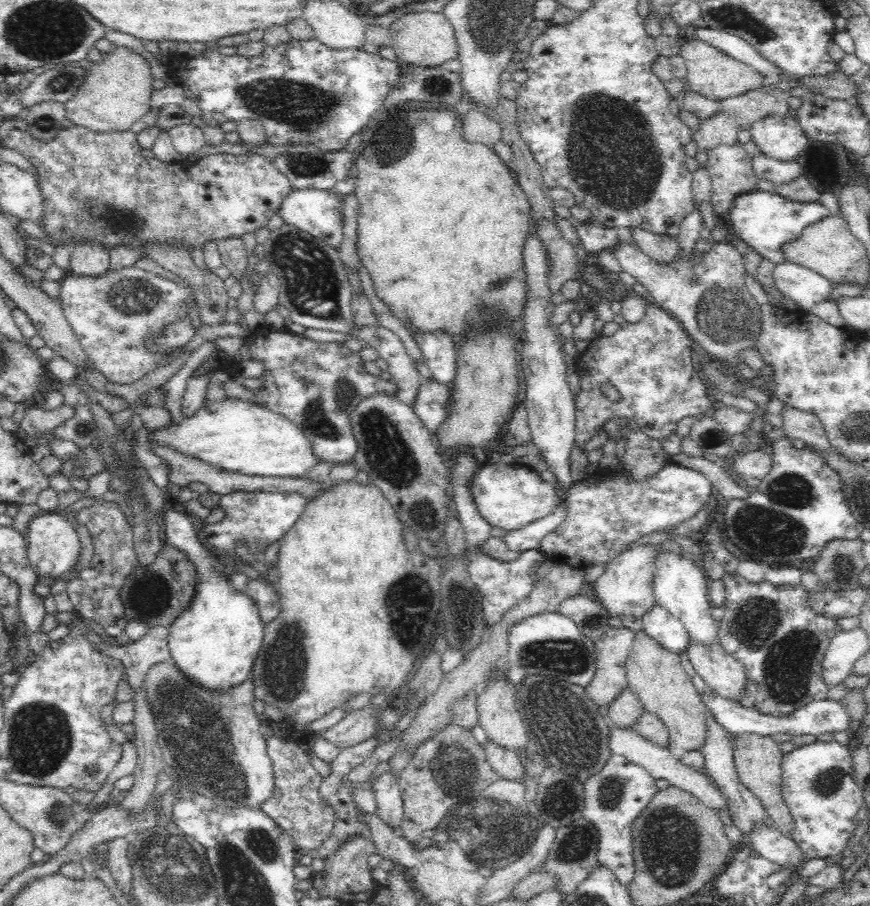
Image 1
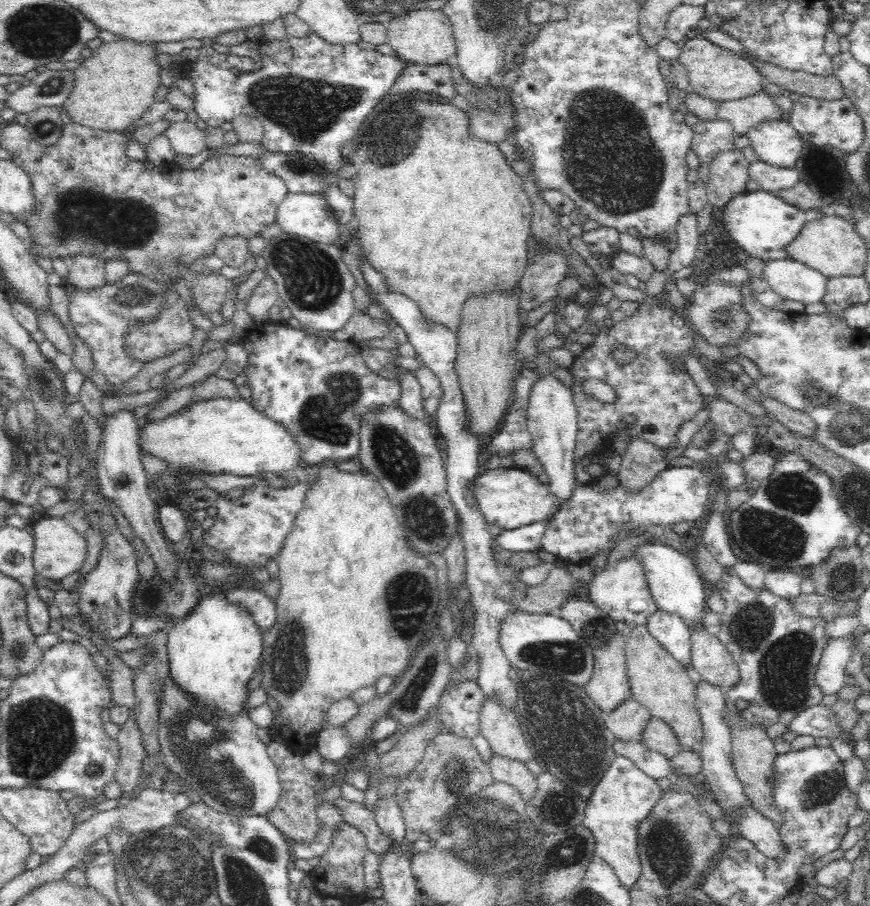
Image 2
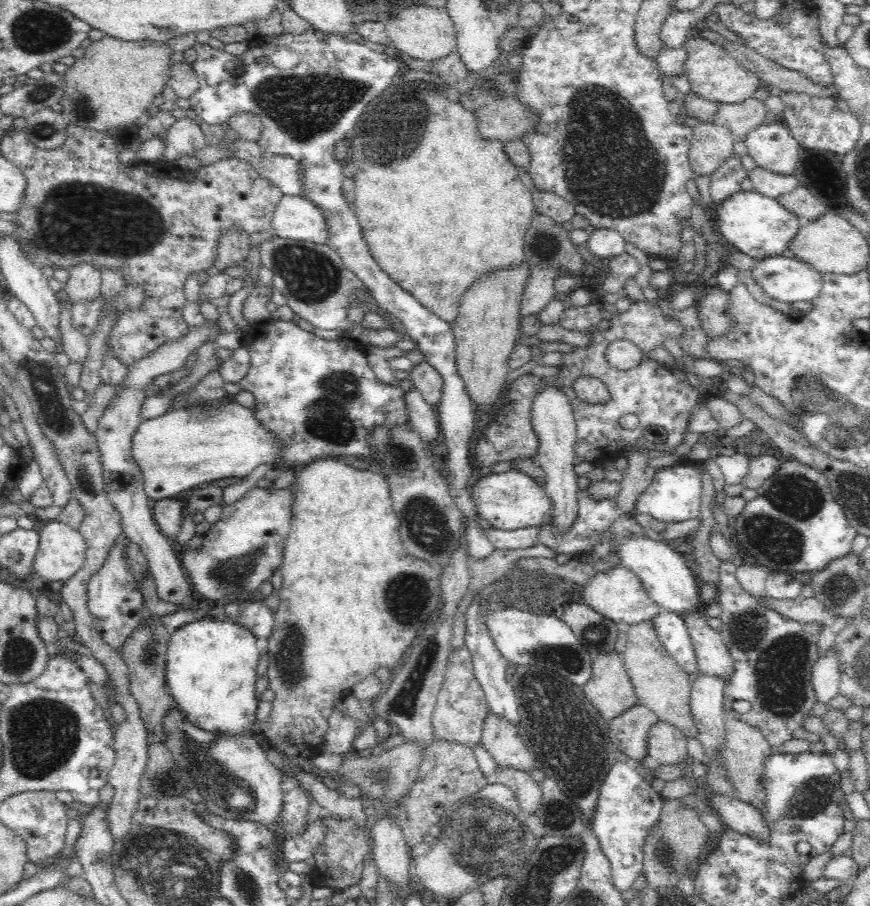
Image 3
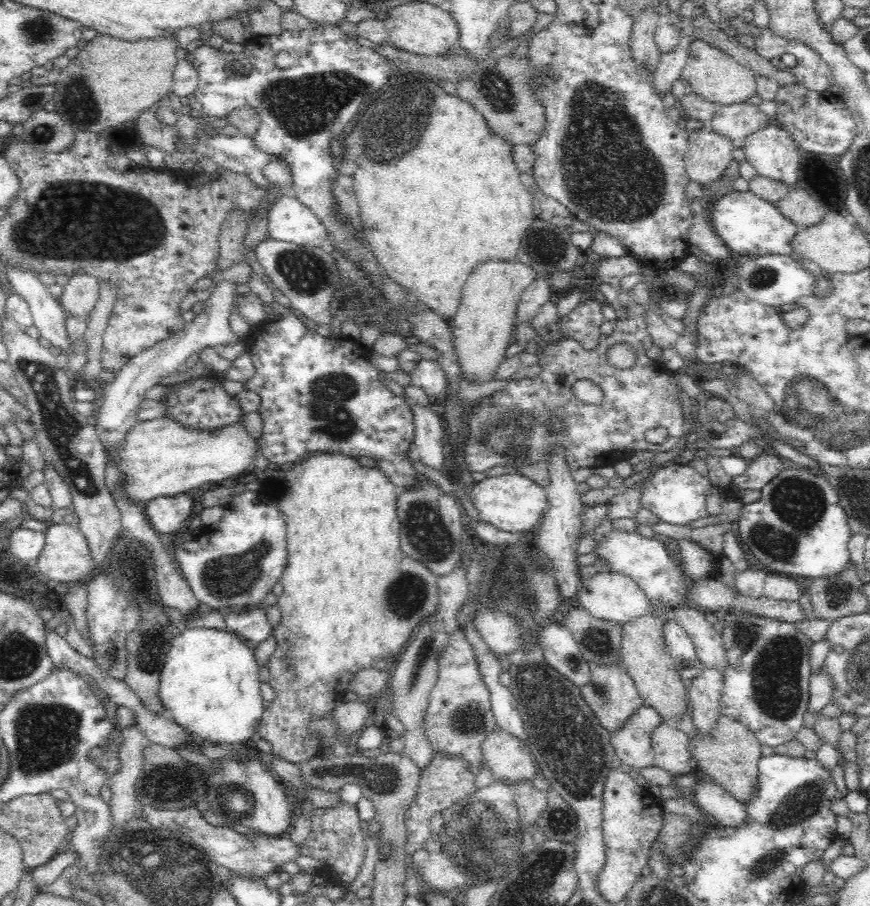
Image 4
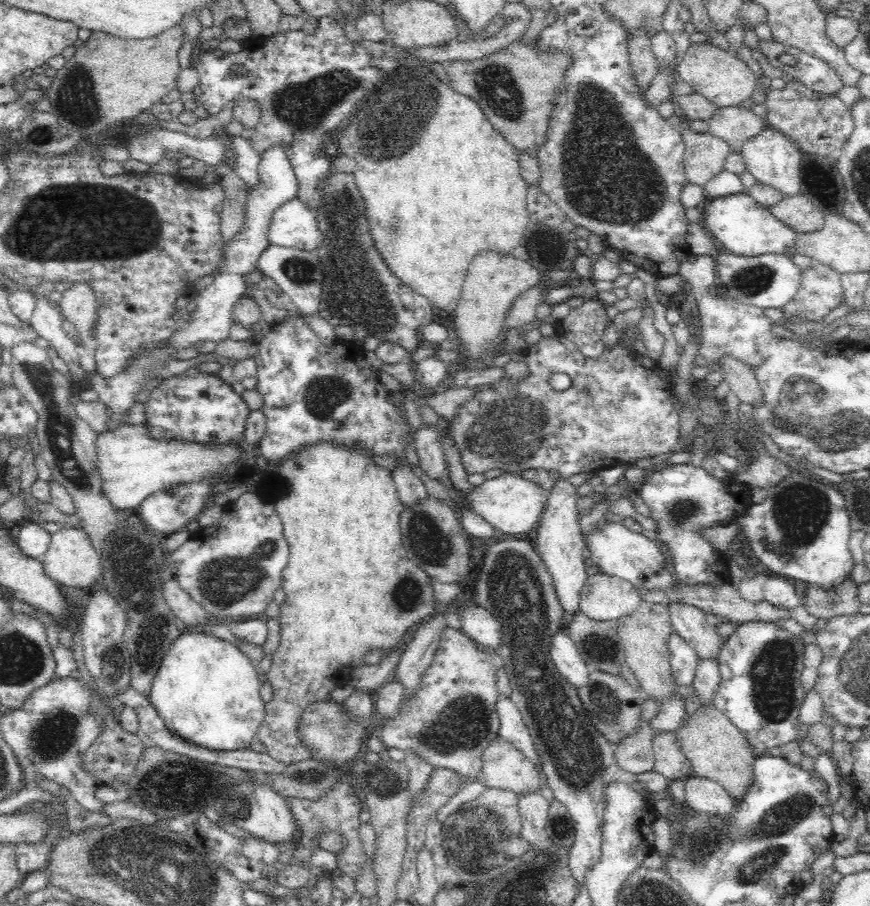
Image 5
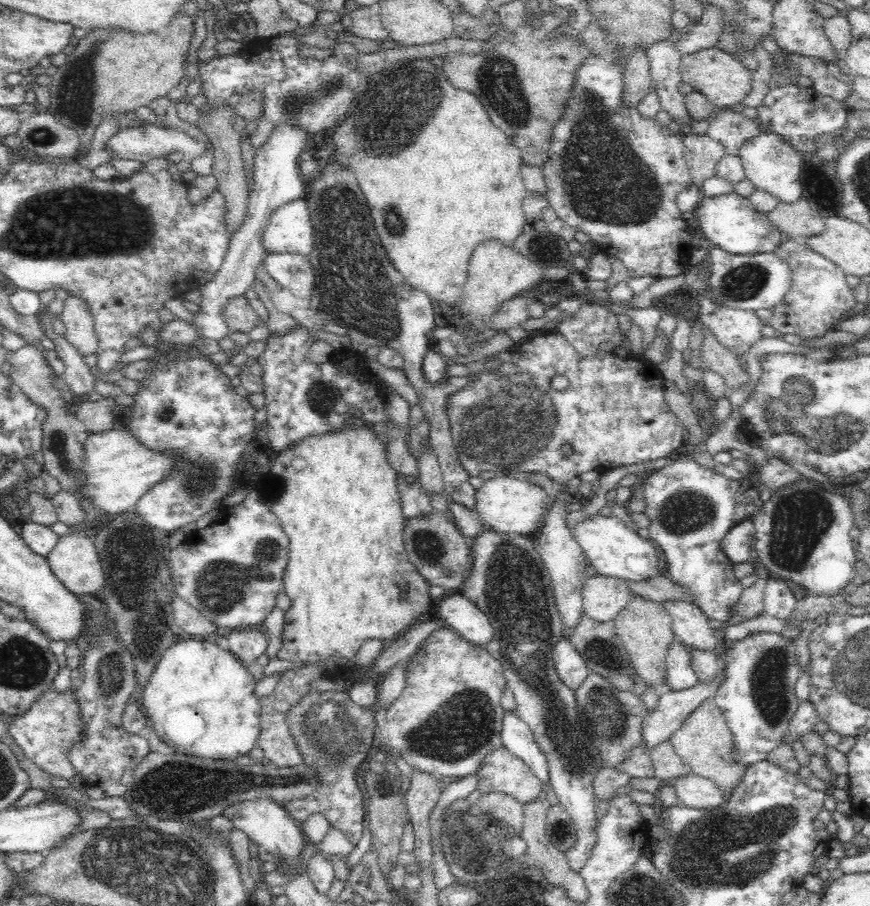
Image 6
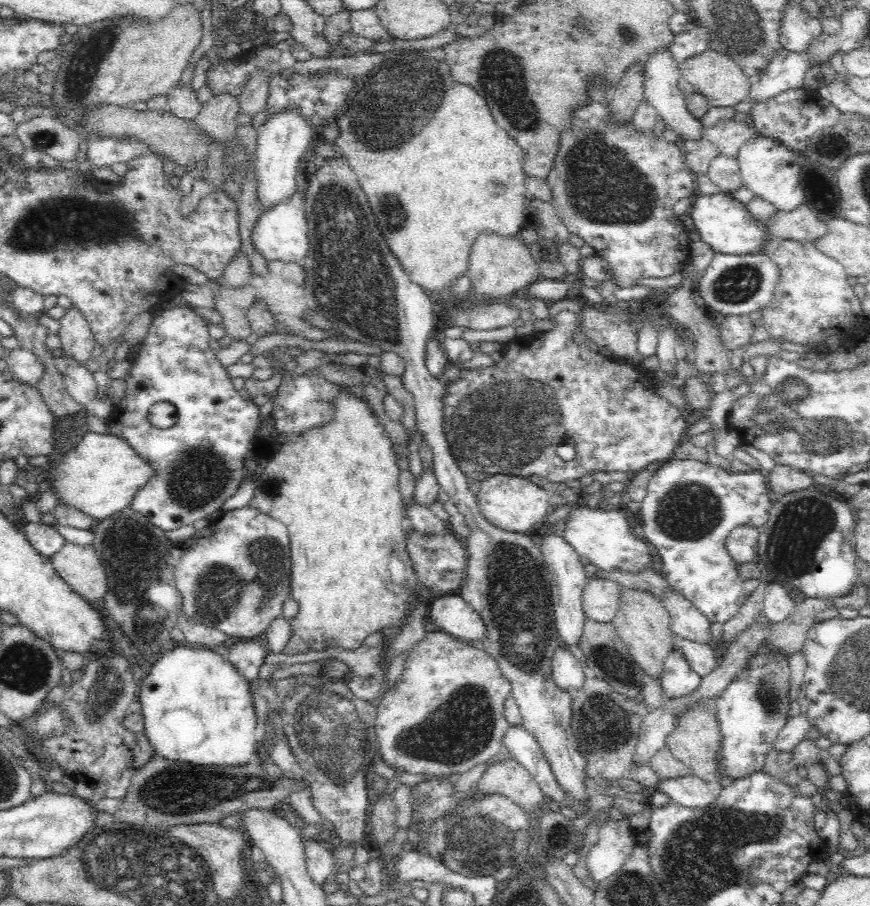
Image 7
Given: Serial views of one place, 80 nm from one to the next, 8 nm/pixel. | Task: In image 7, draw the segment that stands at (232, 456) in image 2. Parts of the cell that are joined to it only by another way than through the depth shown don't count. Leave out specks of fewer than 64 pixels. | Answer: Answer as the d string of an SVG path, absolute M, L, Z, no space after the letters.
M87 431L78 445L59 462L57 469L45 472L43 482L56 489L58 500L75 506L98 522L131 506L134 495L154 476L155 468L123 438L109 432Z

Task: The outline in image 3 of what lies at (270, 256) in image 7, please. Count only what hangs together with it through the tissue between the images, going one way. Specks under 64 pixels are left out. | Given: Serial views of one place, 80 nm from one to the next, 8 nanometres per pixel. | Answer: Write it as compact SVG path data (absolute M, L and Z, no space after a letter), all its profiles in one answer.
M303 194L298 196L284 195L281 202L276 206L271 226L271 229L274 229L280 238L309 241L320 245L327 244L328 238L330 238L328 228L330 227L324 219L322 211Z

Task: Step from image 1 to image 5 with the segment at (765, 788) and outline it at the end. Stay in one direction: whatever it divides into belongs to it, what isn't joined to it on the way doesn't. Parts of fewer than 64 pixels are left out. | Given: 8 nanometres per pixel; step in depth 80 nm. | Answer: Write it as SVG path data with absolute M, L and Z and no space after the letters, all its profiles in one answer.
M713 704L700 708L690 718L689 723L678 731L684 754L688 756L693 773L718 782L734 799L741 799L753 781L756 753L744 733Z

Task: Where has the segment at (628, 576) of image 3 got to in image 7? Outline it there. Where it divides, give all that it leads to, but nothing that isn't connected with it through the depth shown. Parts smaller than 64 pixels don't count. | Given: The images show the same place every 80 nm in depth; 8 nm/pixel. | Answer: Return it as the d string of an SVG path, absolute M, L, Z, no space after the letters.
M596 576L589 578L581 594L586 618L596 622L611 622L620 606L621 592L617 582Z

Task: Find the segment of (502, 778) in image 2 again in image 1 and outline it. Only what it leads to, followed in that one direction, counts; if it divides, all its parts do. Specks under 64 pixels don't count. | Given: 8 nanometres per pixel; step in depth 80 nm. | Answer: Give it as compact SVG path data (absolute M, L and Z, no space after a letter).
M490 739L484 744L483 750L485 751L488 763L490 763L492 769L494 769L501 778L522 783L524 783L525 780L529 780L529 776L526 776L519 757L514 751L504 749L504 747L496 745L496 743L490 741Z

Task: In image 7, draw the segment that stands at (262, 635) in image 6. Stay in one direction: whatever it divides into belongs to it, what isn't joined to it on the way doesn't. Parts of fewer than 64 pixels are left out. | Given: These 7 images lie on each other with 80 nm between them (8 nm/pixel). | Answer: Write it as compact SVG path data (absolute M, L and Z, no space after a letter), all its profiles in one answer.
M250 638L250 640L232 639L228 644L228 654L222 654L223 659L236 667L246 681L256 680L260 666L268 652L266 640Z

